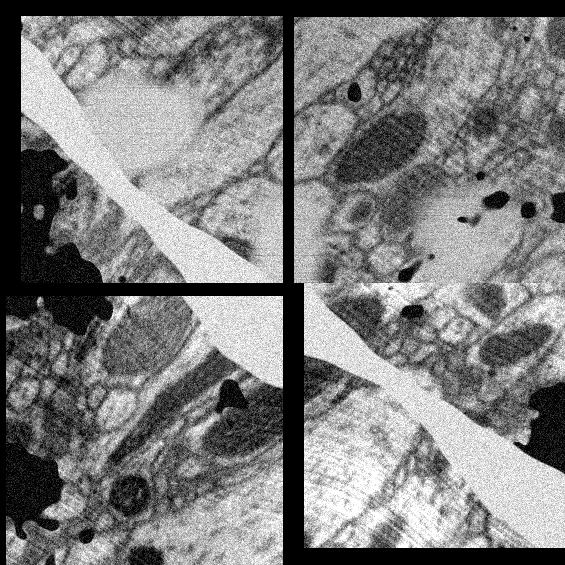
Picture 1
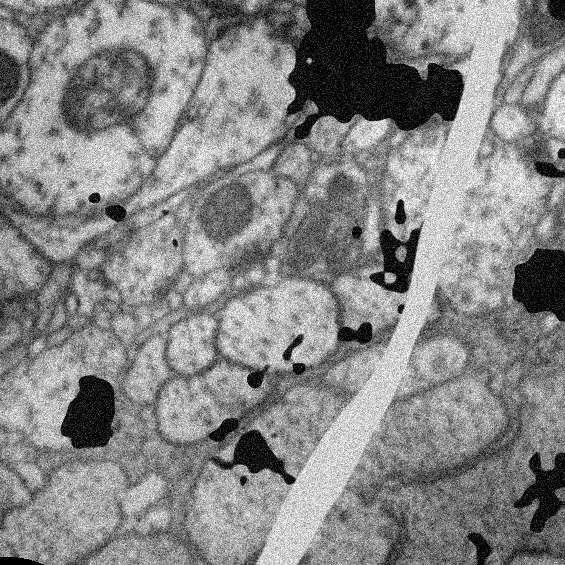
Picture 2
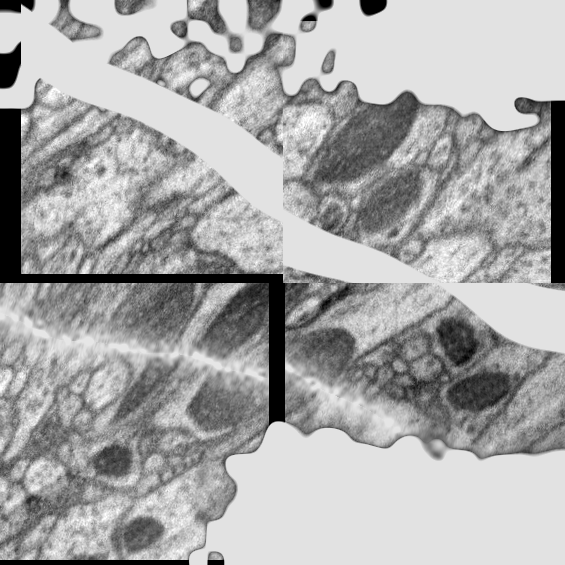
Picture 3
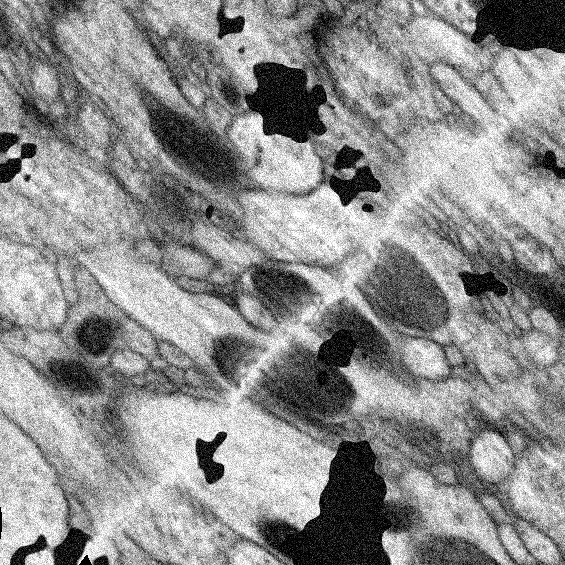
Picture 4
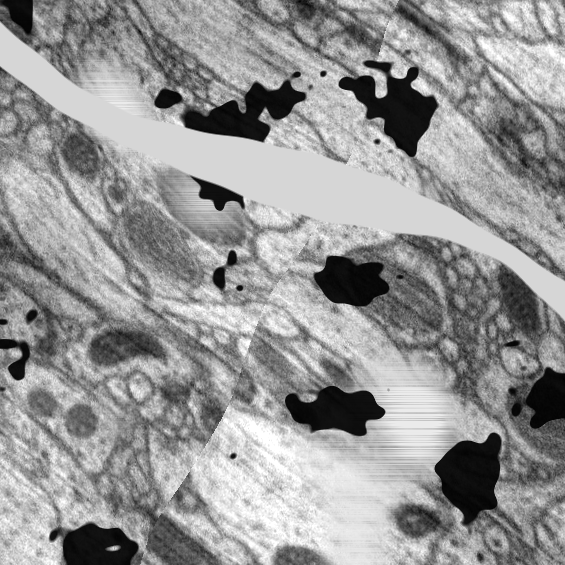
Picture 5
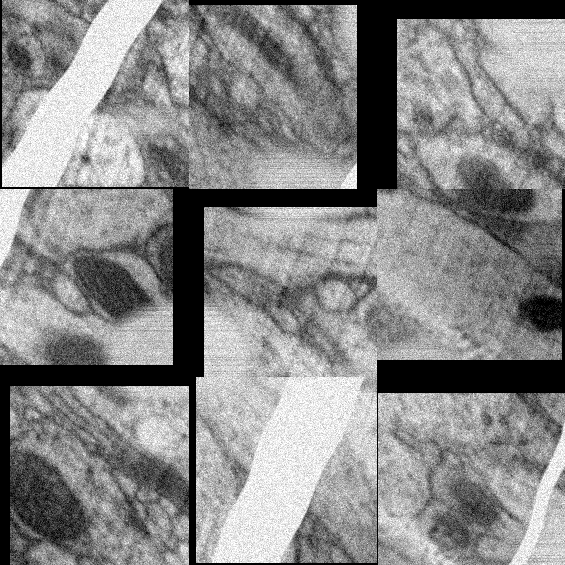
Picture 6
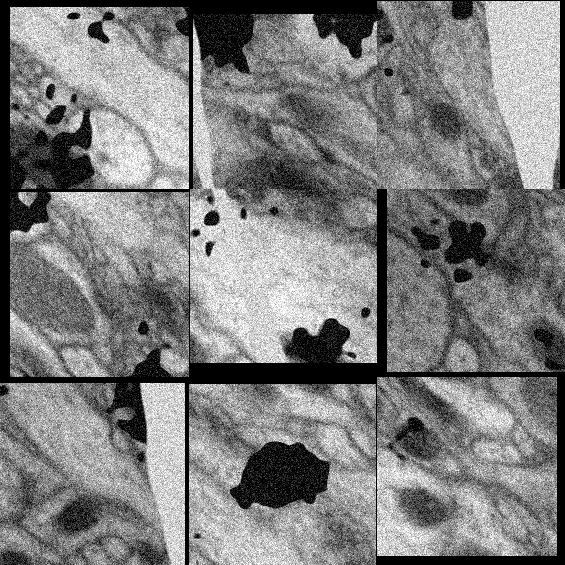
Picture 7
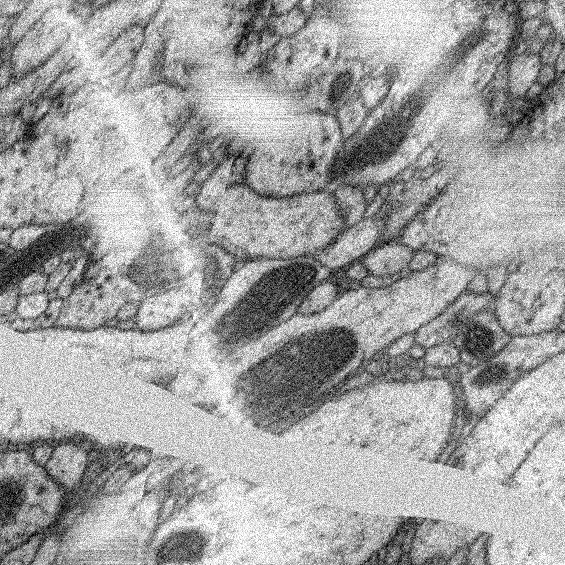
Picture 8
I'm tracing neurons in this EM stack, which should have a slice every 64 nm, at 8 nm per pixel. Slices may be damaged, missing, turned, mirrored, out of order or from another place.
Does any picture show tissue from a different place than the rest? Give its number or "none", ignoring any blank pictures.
2

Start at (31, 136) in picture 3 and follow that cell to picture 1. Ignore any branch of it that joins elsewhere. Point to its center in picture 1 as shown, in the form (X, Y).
(139, 69)

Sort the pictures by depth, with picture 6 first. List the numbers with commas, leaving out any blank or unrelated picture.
6, 8, 4, 3, 1, 7, 5

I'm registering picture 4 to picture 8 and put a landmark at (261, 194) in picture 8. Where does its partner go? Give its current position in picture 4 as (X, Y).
(306, 194)

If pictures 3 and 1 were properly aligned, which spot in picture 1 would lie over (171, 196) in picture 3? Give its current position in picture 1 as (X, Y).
(178, 191)

